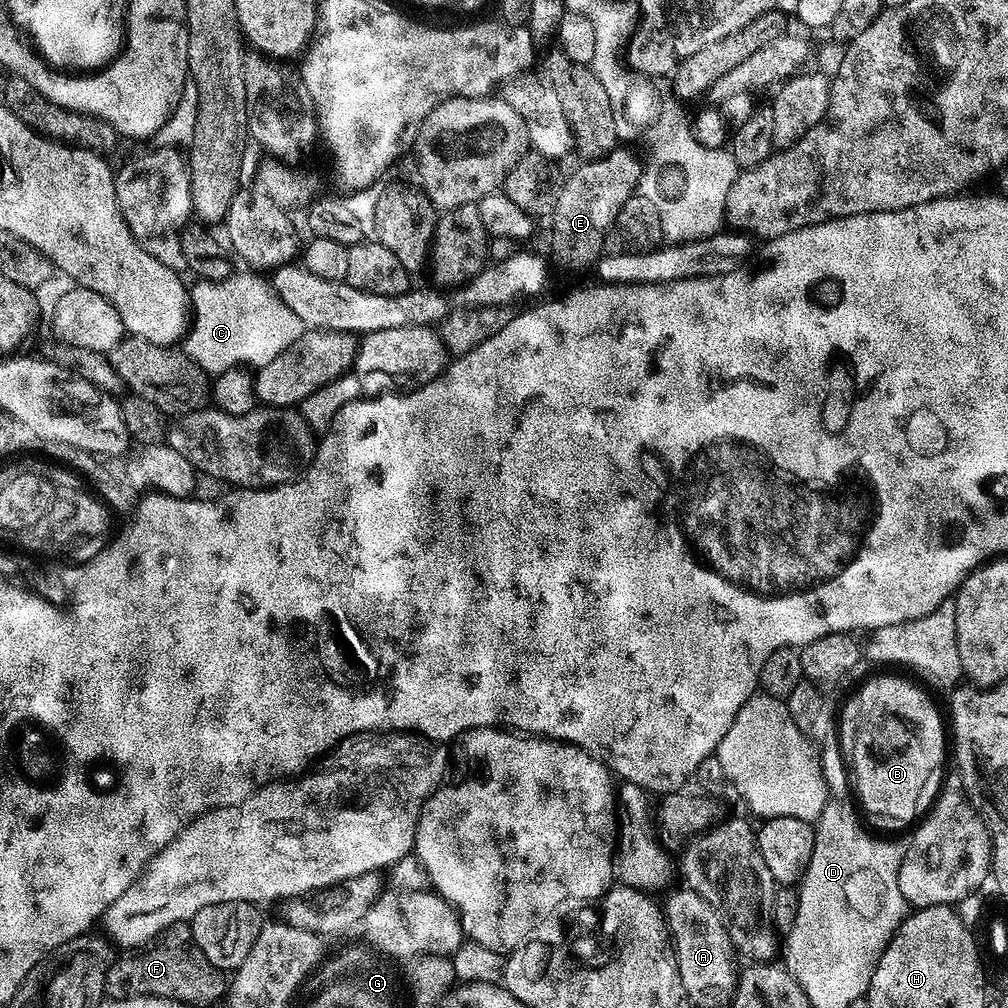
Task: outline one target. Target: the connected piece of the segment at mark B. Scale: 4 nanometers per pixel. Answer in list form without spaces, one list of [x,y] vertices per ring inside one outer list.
[[[876,676],[861,686],[858,696],[868,708],[850,765],[851,771],[856,771],[856,792],[860,795],[860,804],[872,816],[911,825],[917,819],[916,811],[920,808],[920,799],[928,783],[938,779],[944,768],[945,717],[944,720],[940,717],[935,702],[914,681],[903,680],[900,676]]]

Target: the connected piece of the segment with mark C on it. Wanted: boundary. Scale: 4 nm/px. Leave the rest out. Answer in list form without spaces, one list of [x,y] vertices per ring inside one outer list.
[[[250,270],[244,271],[248,272],[242,272],[240,274],[239,272],[234,272],[228,278],[220,281],[197,281],[197,285],[193,288],[193,290],[191,287],[191,290],[189,291],[188,295],[190,305],[190,325],[182,342],[182,350],[184,354],[188,357],[189,361],[197,369],[202,368],[206,373],[210,374],[209,376],[225,375],[226,373],[237,369],[234,367],[248,363],[250,360],[250,352],[268,352],[264,354],[275,354],[278,352],[284,352],[294,342],[296,342],[298,338],[301,337],[301,334],[304,331],[306,331],[304,323],[300,318],[298,318],[298,314],[290,310],[288,306],[286,306],[279,298],[277,298],[276,294],[271,290],[271,285],[265,279],[263,281],[260,277],[258,277],[261,275],[258,275],[257,273],[254,273]]]

